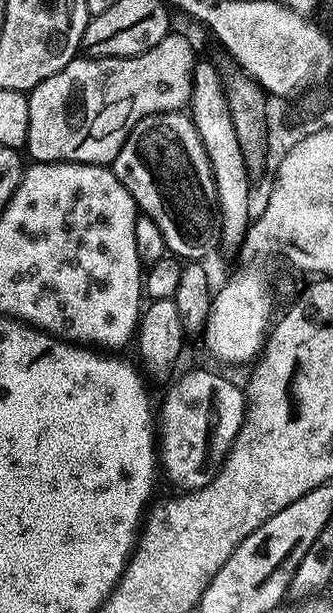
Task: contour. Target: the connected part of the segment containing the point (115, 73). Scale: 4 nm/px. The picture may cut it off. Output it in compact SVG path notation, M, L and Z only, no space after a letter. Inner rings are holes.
M177 31L169 32L162 41L155 43L147 51L143 51L134 57L86 57L78 56L67 67L63 67L55 75L43 79L28 94L29 99L29 139L27 142L27 153L33 156L34 162L43 161L76 161L79 165L103 165L108 166L117 158L123 143L127 139L129 132L149 113L172 113L186 108L193 100L193 90L195 88L195 58L193 59L193 45L185 37L180 37Z

